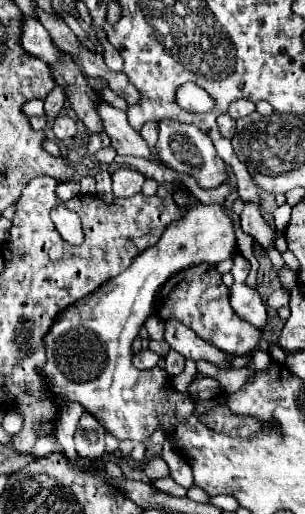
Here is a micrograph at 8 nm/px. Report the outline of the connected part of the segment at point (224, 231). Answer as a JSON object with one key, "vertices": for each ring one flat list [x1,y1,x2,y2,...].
{"vertices":[[196,205,184,209,184,219,172,223,156,247,148,247,138,259,134,259,128,271,122,271,116,279,110,279,102,287,98,287,92,295,80,299,72,307,66,307,58,317,52,329,46,335,46,365,44,377,56,395,64,395,70,401,78,401,90,415,94,415,108,433,116,439,132,439,132,441,148,441,158,429,166,439,172,437,172,431,178,423,184,423,192,417,194,399,188,393,174,390,170,375,162,367,154,367,148,371,140,371,132,365,132,343,140,335,140,327,154,313,154,297,158,289,166,283,174,273,188,269,196,263,214,263,218,265,224,259,230,259,236,251,236,235,232,219,226,215,222,205]]}

